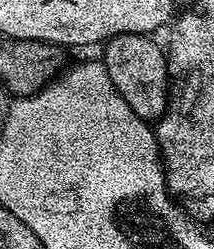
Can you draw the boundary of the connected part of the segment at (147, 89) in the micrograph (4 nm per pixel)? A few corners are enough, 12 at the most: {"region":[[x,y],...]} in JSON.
{"region":[[152,34],[105,40],[115,89],[146,121],[169,105],[169,60]]}

